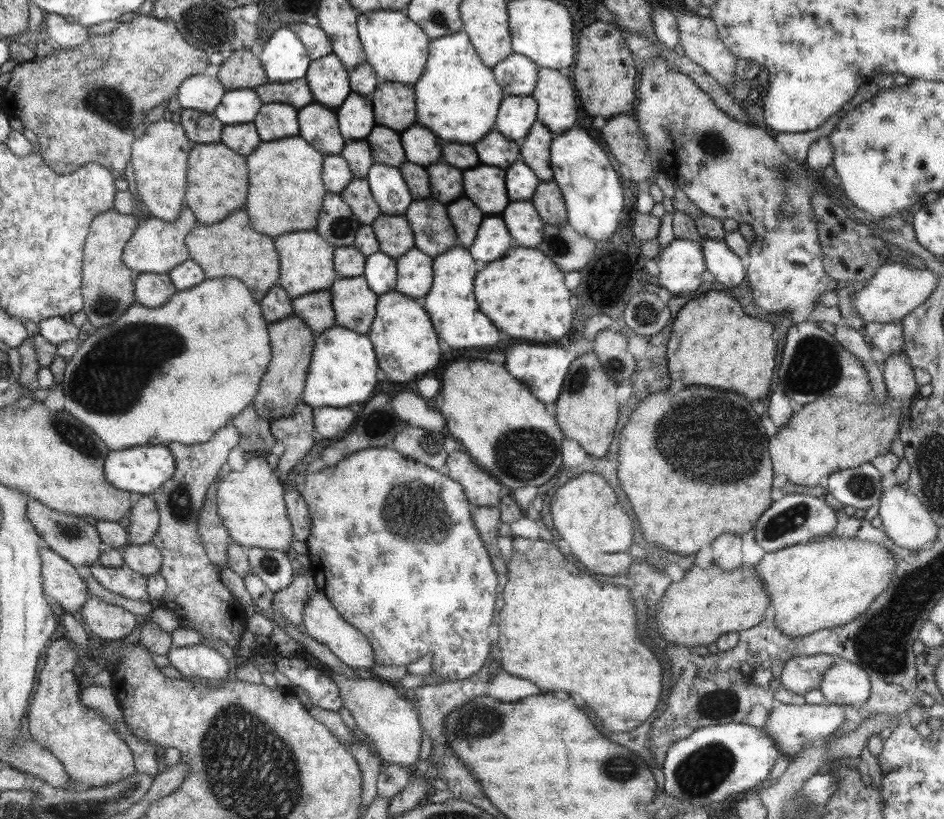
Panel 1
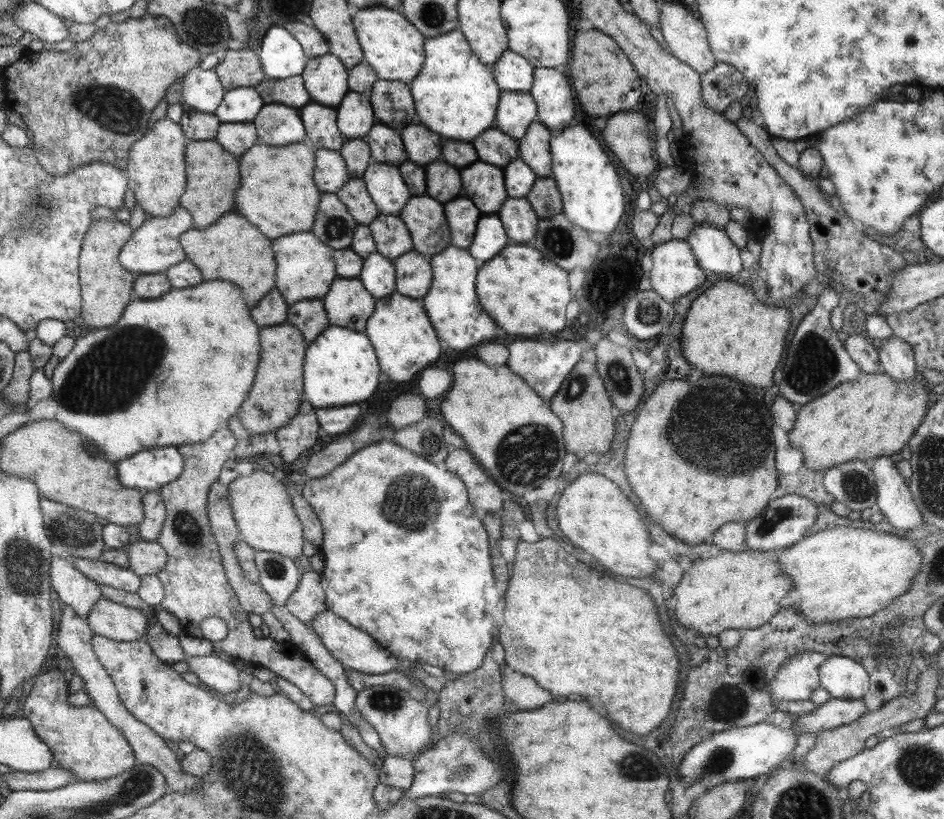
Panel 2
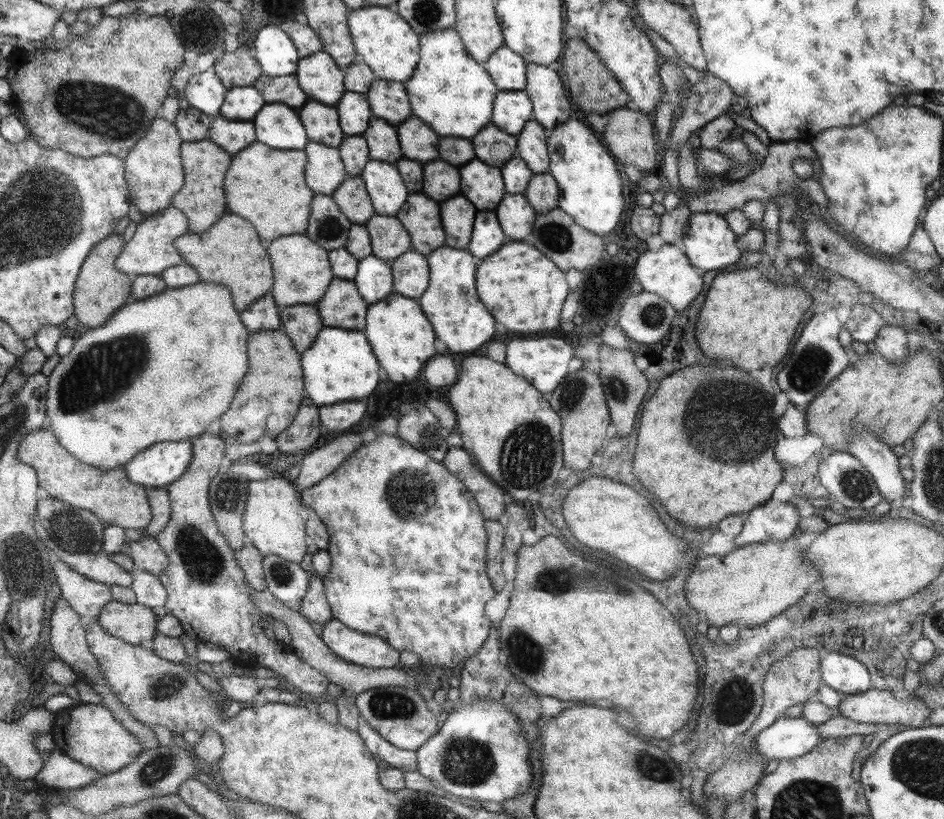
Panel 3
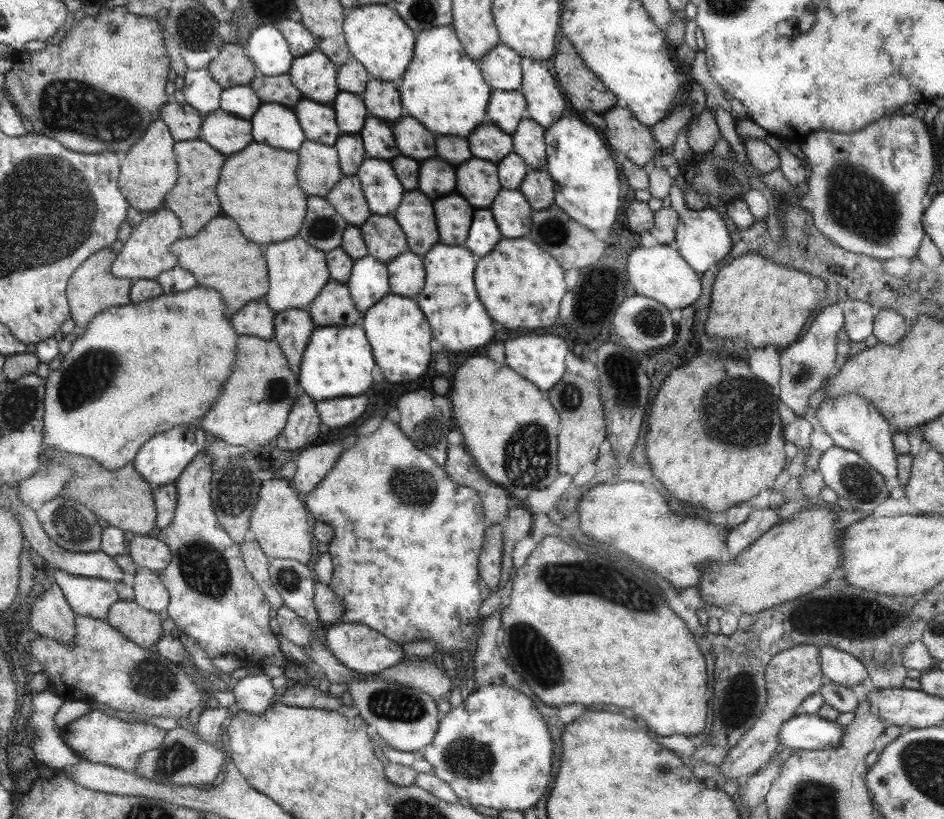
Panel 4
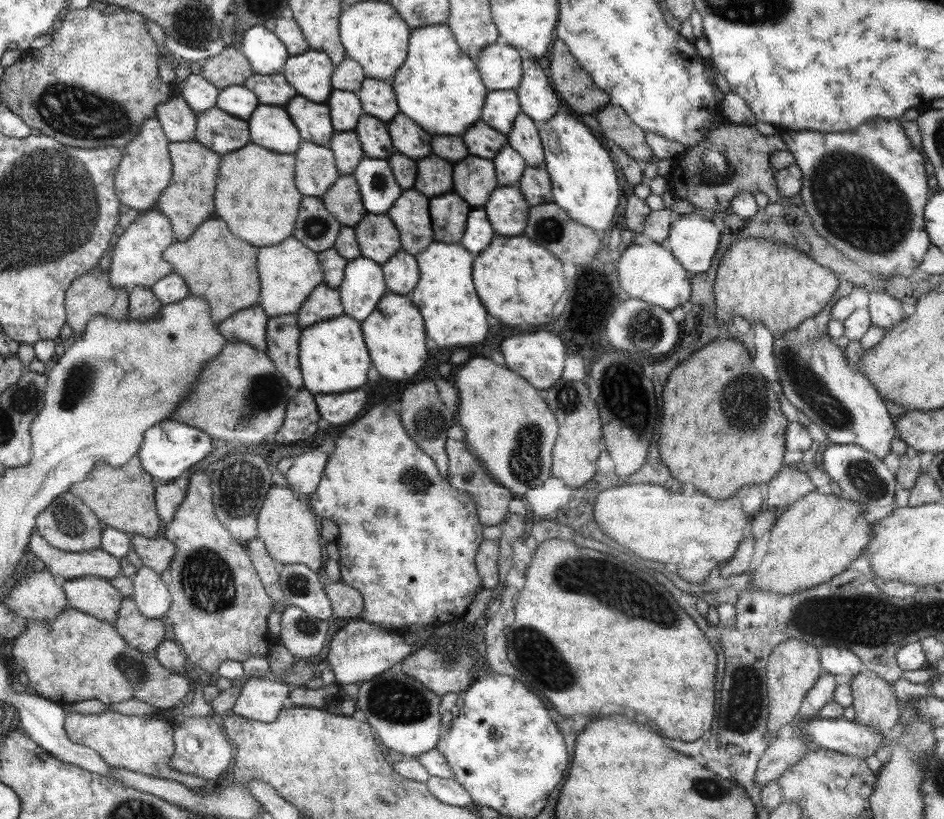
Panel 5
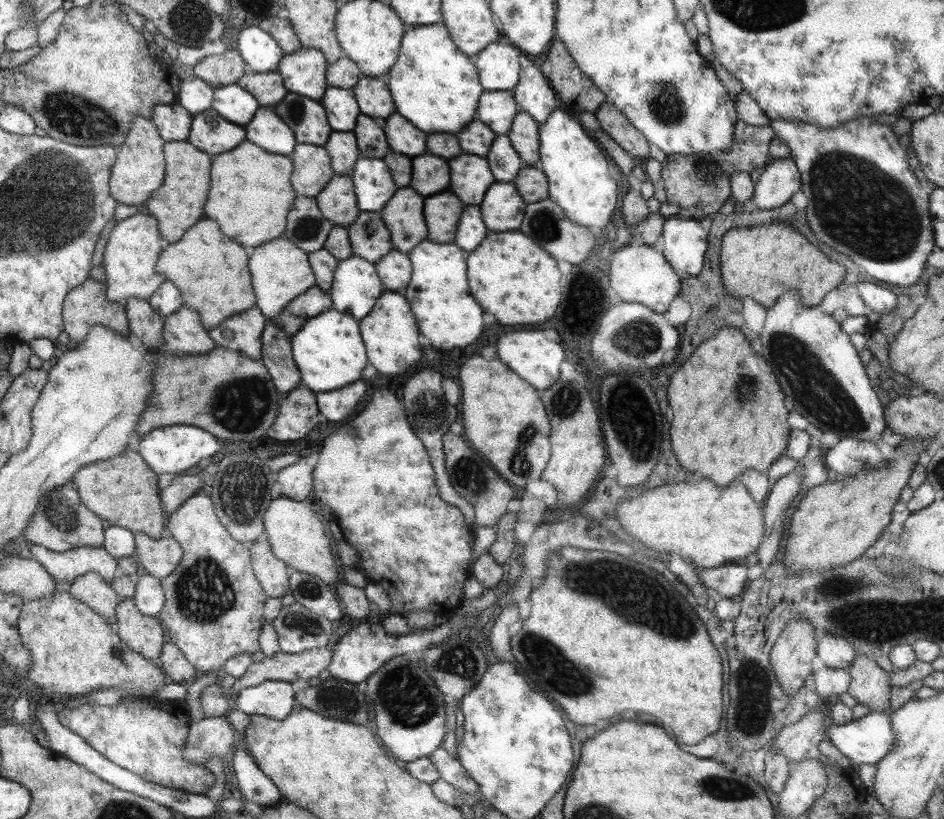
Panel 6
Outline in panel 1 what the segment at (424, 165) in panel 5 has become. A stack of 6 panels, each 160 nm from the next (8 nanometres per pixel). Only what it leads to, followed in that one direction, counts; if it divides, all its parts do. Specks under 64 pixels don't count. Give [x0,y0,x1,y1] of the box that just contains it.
[424,162,461,205]

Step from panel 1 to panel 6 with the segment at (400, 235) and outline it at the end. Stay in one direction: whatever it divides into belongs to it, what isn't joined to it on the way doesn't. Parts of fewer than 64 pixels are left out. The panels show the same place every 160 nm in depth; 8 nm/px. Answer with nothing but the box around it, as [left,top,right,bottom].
[346,210,394,265]

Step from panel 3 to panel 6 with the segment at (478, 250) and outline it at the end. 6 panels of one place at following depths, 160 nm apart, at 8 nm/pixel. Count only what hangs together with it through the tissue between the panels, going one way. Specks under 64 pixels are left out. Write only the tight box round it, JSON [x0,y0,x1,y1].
[453,205,485,252]

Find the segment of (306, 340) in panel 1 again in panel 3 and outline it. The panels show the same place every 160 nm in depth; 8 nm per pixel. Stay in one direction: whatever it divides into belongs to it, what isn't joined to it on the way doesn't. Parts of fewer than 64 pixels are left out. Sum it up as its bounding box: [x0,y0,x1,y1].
[219,329,303,443]

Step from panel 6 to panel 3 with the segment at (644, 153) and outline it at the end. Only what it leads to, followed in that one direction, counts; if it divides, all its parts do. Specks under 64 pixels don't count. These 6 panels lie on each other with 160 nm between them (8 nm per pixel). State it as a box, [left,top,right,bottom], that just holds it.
[601,108,655,172]

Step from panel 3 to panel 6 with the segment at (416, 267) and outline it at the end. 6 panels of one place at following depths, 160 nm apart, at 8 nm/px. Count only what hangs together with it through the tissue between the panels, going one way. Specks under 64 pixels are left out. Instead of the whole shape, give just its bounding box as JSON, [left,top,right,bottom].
[375,249,412,292]

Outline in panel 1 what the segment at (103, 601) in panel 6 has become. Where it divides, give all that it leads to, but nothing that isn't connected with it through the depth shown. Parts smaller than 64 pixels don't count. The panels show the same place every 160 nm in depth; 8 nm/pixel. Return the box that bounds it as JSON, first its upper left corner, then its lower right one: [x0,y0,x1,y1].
[39,542,91,615]

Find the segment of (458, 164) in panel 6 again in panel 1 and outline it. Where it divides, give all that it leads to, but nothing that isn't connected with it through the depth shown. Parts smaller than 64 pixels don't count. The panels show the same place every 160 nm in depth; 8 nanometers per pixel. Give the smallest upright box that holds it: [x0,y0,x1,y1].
[462,165,511,216]

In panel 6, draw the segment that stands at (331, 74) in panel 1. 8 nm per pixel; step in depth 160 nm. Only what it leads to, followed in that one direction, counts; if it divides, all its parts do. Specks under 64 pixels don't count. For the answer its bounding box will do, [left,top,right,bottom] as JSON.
[276,47,327,102]

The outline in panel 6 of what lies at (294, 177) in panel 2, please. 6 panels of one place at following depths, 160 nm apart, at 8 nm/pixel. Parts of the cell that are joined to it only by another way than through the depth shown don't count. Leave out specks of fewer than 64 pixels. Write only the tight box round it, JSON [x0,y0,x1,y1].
[207,141,297,246]

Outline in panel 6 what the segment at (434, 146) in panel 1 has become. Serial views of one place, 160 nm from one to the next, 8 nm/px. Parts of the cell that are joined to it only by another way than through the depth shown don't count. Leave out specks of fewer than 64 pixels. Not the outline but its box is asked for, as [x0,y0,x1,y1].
[384,114,425,158]

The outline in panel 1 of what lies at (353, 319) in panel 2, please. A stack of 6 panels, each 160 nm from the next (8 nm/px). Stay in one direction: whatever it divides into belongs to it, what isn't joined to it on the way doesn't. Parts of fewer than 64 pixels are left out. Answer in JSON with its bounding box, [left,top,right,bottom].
[329,275,377,335]

